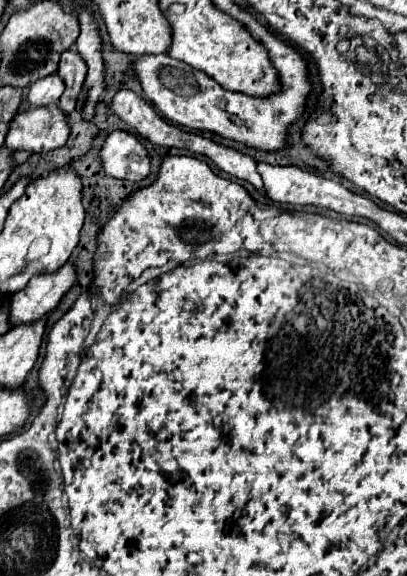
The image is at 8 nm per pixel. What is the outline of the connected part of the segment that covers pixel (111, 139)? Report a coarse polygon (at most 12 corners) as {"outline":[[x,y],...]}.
{"outline":[[123,130],[109,132],[99,150],[105,174],[141,180],[149,156]]}

